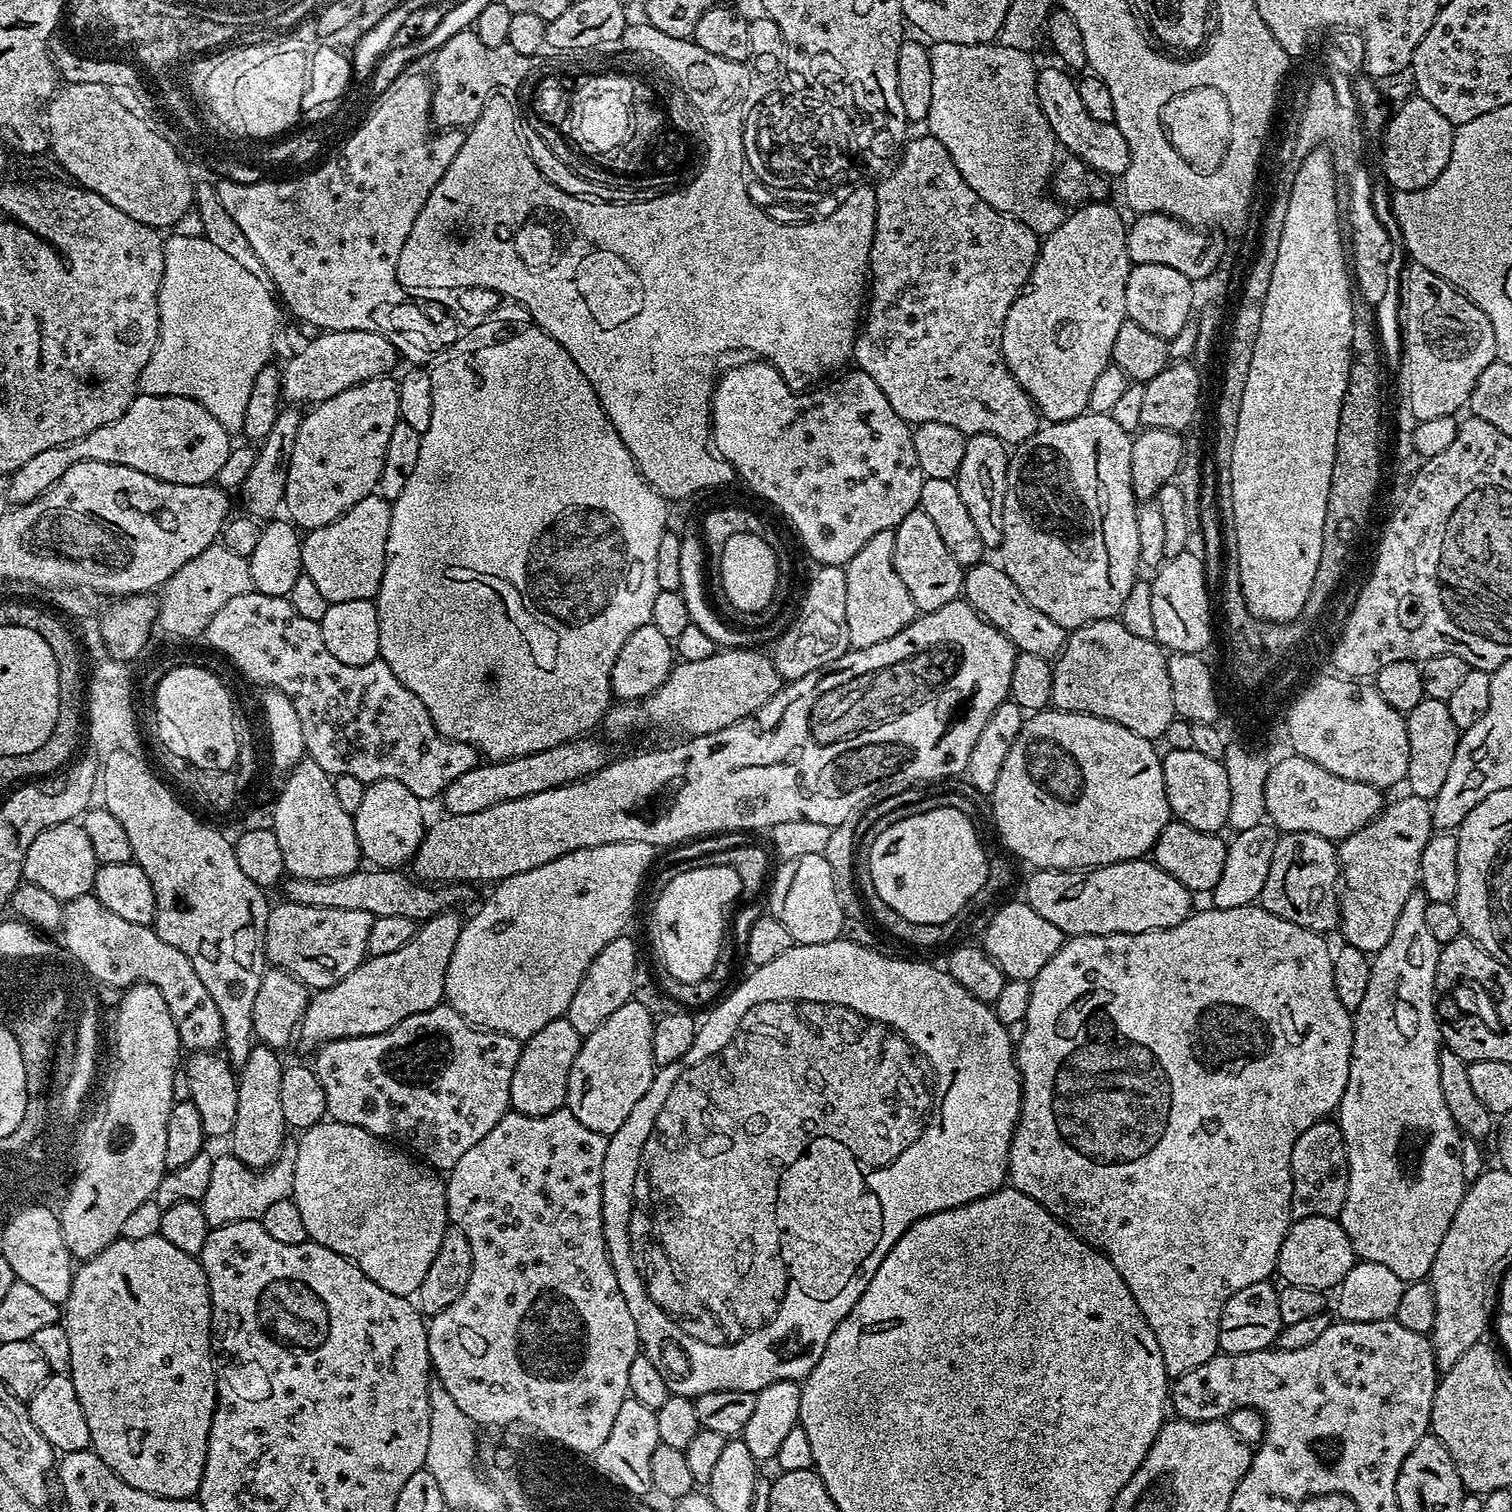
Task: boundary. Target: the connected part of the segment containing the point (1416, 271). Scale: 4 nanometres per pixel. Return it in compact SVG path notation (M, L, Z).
M1412 262L1403 269L1399 293L1403 360L1400 361L1398 374L1413 421L1456 416L1459 408L1467 405L1482 370L1498 358L1494 326L1490 326L1490 318L1486 318L1486 314L1482 314L1482 310L1478 310L1478 306L1466 299L1463 292L1459 292L1449 280L1438 278L1438 274L1426 270L1426 266L1421 264Z

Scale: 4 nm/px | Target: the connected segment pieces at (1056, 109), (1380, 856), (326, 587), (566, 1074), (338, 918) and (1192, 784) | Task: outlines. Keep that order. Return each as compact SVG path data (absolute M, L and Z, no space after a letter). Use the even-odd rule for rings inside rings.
M1041 67L1036 73L1036 93L1042 106L1042 114L1046 114L1046 122L1056 135L1057 145L1064 148L1069 157L1081 160L1086 167L1093 168L1105 178L1123 177L1130 166L1130 146L1126 146L1126 138L1122 130L1118 130L1115 122L1098 122L1082 106L1082 98L1076 89L1077 81L1071 71L1063 67Z
M1404 794L1401 800L1385 803L1384 809L1362 830L1350 834L1339 841L1338 855L1342 873L1342 887L1339 889L1340 922L1343 943L1358 946L1358 950L1375 954L1390 942L1390 934L1394 934L1394 926L1398 922L1398 914L1402 914L1402 906L1406 906L1406 898L1417 891L1420 879L1420 863L1422 850L1426 850L1426 842L1433 836L1431 803L1411 794Z
M379 494L362 498L346 514L321 528L313 528L303 537L303 575L318 585L329 604L372 600L378 594L386 566L386 542L390 534L392 505Z
M566 1018L546 1022L542 1030L535 1032L529 1040L523 1041L518 1058L518 1066L514 1070L514 1078L510 1078L511 1107L527 1116L545 1116L554 1110L565 1107L568 1099L568 1083L570 1082L570 1066L574 1066L574 1058L578 1058L581 1037L574 1026Z
M273 903L268 909L264 954L269 965L294 974L310 990L329 988L346 978L368 956L373 916L366 910Z
M1197 748L1168 750L1163 753L1162 778L1166 782L1166 798L1170 802L1173 817L1194 830L1221 831L1228 823L1230 814L1230 782L1220 760L1202 754Z

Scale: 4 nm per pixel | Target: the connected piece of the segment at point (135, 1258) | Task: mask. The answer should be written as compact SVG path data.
M159 1234L133 1240L118 1239L106 1250L83 1261L73 1271L72 1285L68 1301L62 1306L62 1323L66 1335L70 1337L70 1366L68 1372L74 1382L74 1390L78 1390L78 1402L82 1402L82 1414L86 1414L86 1422L90 1425L91 1451L97 1452L114 1470L122 1482L134 1486L138 1490L146 1490L146 1494L154 1494L162 1498L178 1498L187 1500L195 1497L200 1490L202 1474L206 1470L206 1450L210 1438L210 1426L216 1409L216 1364L214 1363L214 1341L212 1338L212 1303L208 1279L199 1259L186 1250L178 1250L166 1242Z

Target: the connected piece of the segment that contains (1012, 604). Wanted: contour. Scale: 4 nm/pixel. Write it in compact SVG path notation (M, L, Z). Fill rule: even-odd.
M981 562L973 564L964 573L963 599L967 600L983 619L992 624L1016 647L1017 653L1038 654L1038 658L1052 662L1059 656L1068 641L1069 633L1058 622L1053 622L1022 598L1022 590L1014 586L1010 574L1006 574L999 563Z

